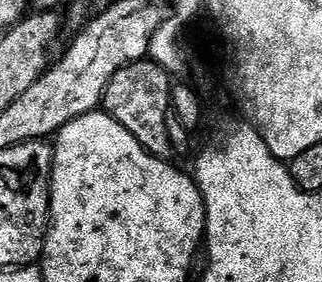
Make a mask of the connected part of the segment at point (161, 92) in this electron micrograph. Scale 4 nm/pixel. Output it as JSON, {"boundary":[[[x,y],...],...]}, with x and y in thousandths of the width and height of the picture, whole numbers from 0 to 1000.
{"boundary":[[[447,206],[363,248],[320,323],[317,394],[332,397],[463,546],[497,553],[506,567],[531,567],[537,528],[525,504],[525,461],[512,450],[512,418],[531,408],[531,301],[537,273],[497,227],[478,227],[463,206]]]}

